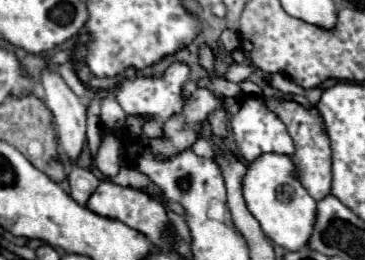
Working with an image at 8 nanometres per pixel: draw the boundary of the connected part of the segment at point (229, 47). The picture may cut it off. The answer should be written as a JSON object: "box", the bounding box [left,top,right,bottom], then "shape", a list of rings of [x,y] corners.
{"box":[221,29,241,53],"shape":[[[225,29],[223,35],[221,35],[221,45],[227,53],[233,53],[235,49],[241,47],[241,41],[239,41],[239,35],[237,31],[231,31],[231,29]]]}

